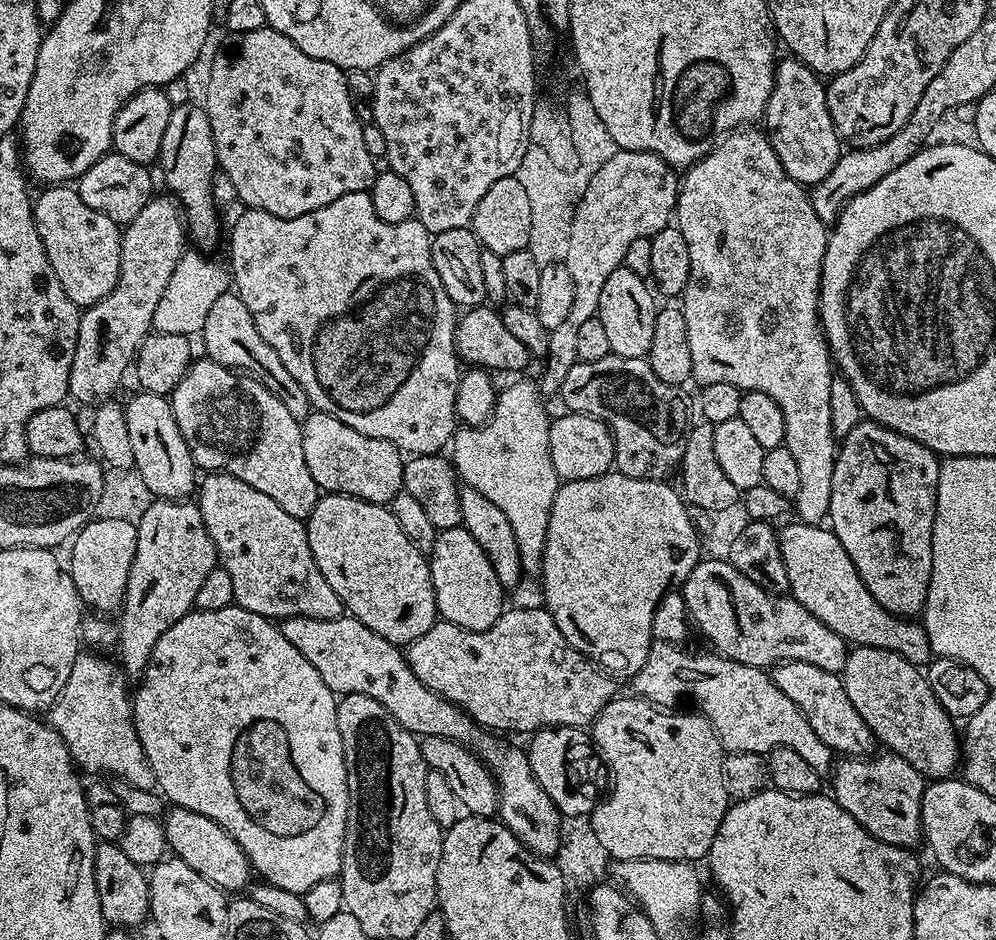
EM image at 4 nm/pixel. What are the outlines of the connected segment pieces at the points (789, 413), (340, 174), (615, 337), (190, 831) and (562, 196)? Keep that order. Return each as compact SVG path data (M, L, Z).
M744 126L735 132L727 133L711 152L707 152L683 173L678 184L674 224L679 228L680 237L686 242L690 254L688 281L682 285L682 311L686 318L686 334L690 338L692 380L700 386L714 382L730 382L744 392L770 394L770 398L778 402L778 410L782 410L782 418L786 418L783 447L788 448L790 454L794 454L794 463L798 465L798 494L794 498L795 519L801 524L820 524L827 521L830 510L830 486L834 482L838 451L838 437L833 434L830 426L830 382L834 375L834 365L832 355L828 352L824 329L820 327L820 271L828 245L829 229L822 222L822 218L814 214L812 199L805 185L794 182L794 178L790 178L790 174L782 170L782 162L778 162L774 146L768 141L767 135L757 128Z
M262 27L249 32L238 32L231 37L232 41L217 54L208 68L208 89L204 92L202 105L208 112L210 129L213 131L214 150L219 171L232 183L236 196L241 200L241 205L250 208L261 208L278 218L298 218L310 210L318 210L322 206L330 206L334 198L342 198L342 194L366 192L372 187L373 180L378 175L378 167L372 161L372 152L364 141L364 128L356 117L356 108L352 105L352 96L348 93L348 80L345 69L334 66L334 62L326 62L318 58L310 58L286 34L270 27Z
M619 267L606 278L606 286L602 286L599 318L606 330L610 342L610 353L622 358L647 357L650 342L654 338L654 318L658 311L657 297L653 289L647 288L645 277L634 274L626 267Z
M175 806L169 807L169 809L169 812L162 816L167 851L175 859L186 862L186 866L190 866L190 870L202 874L202 878L206 878L206 882L210 882L225 894L236 892L239 888L247 889L250 884L248 879L252 880L254 873L252 865L248 863L248 856L238 846L238 842L234 842L234 838L230 834L226 834L226 830L222 830L222 826L218 826L218 822L214 822L202 814L194 814L194 810Z
M531 143L516 171L530 203L530 242L527 250L540 267L563 263L569 246L571 214L578 195L586 190L589 178L559 168L540 146Z

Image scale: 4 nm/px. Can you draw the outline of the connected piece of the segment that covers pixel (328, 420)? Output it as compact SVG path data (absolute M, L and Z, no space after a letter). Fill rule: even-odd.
M309 411L302 421L302 454L306 454L314 482L325 493L337 492L388 506L404 487L405 457L396 445L358 434L358 430L325 412Z

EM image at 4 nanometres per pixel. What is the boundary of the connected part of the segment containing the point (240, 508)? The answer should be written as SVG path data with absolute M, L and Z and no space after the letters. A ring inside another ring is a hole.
M208 472L198 484L198 503L202 522L206 522L206 530L216 547L216 558L219 567L230 574L234 585L234 601L239 607L250 610L259 616L265 616L273 622L283 622L292 616L309 616L315 620L333 620L345 615L344 603L330 590L330 582L322 578L322 570L314 562L314 554L310 554L308 529L305 521L296 520L274 498L262 494L262 490L254 490L254 486L246 486L242 478L234 478L229 472Z

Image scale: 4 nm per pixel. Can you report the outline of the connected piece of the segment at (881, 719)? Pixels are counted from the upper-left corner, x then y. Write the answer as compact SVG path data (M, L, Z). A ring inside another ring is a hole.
M856 646L849 651L846 658L842 679L846 686L846 695L850 702L854 702L854 710L862 714L866 726L870 726L877 741L887 751L906 758L906 762L910 762L910 766L914 766L914 770L921 772L929 781L943 780L951 777L955 768L957 771L962 760L962 740L958 735L957 725L953 717L942 710L938 698L934 698L934 690L930 690L927 675L917 665L911 664L897 652Z

